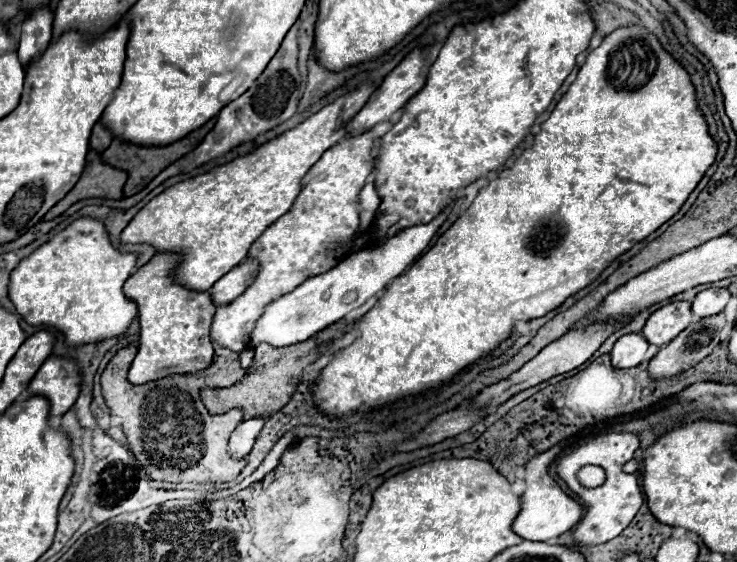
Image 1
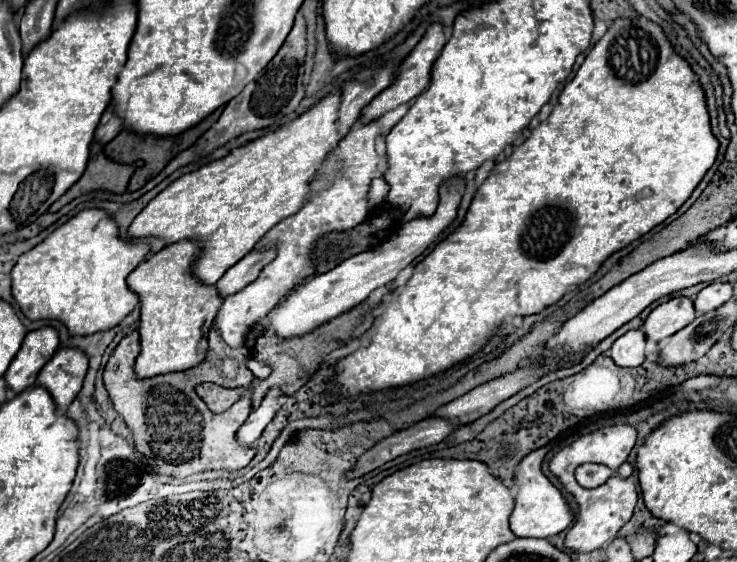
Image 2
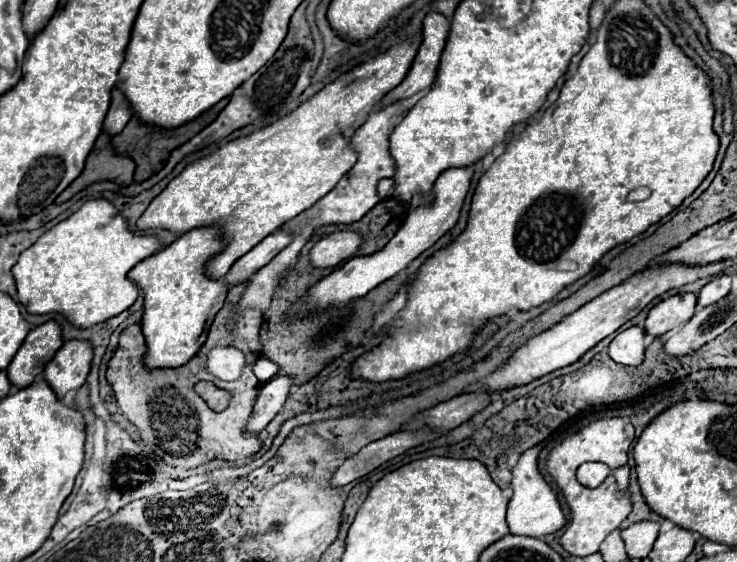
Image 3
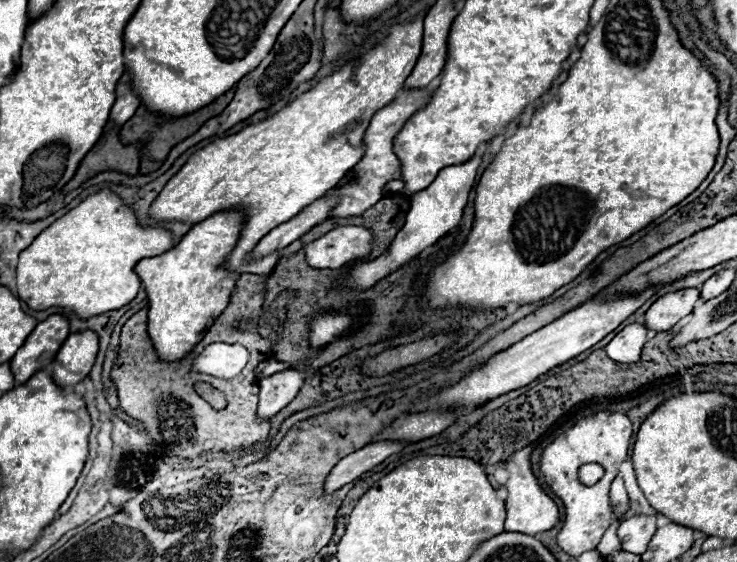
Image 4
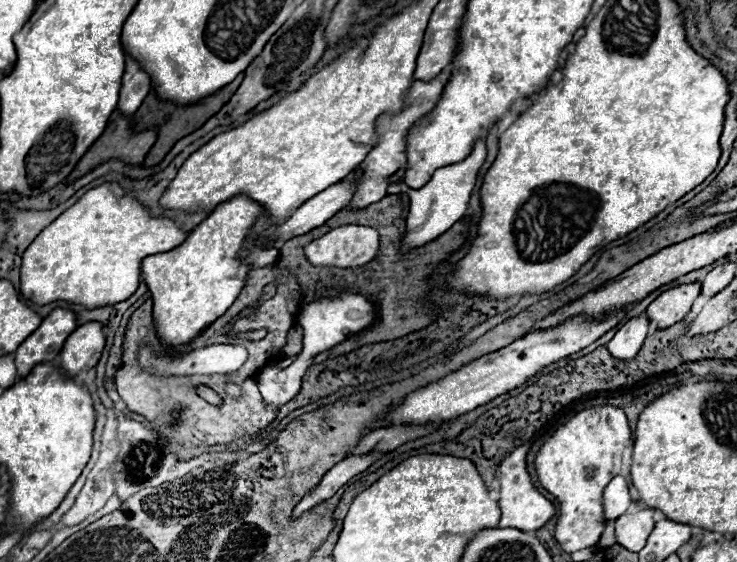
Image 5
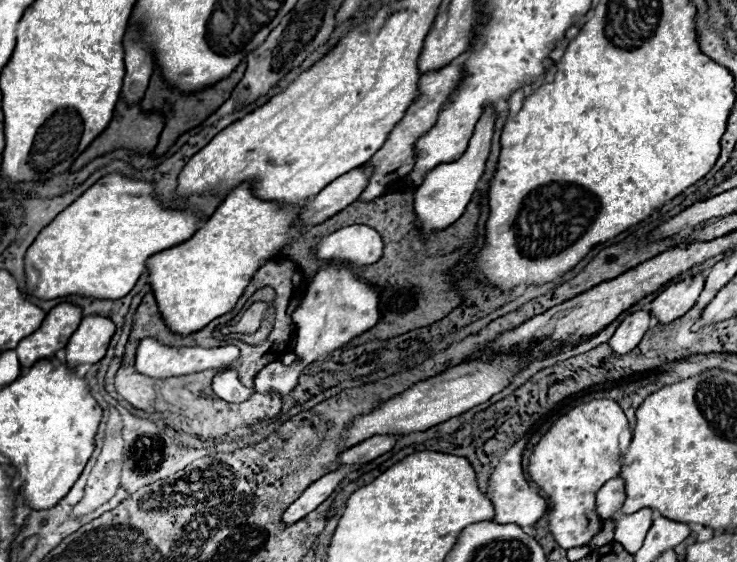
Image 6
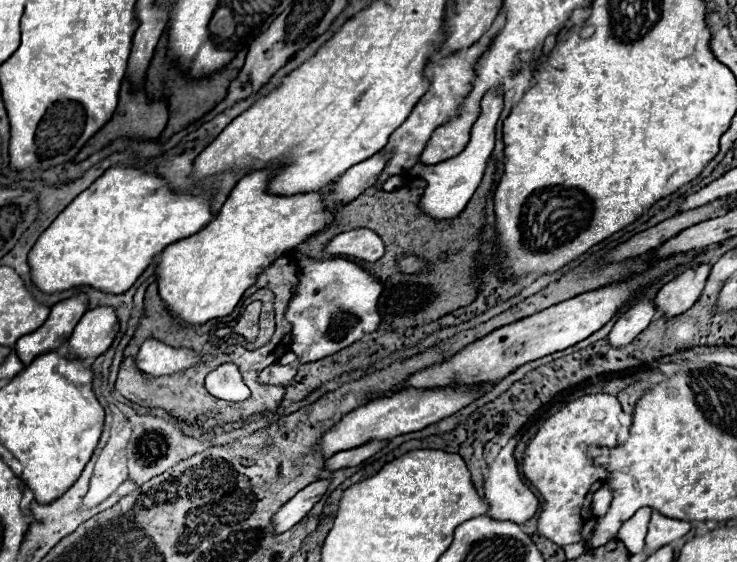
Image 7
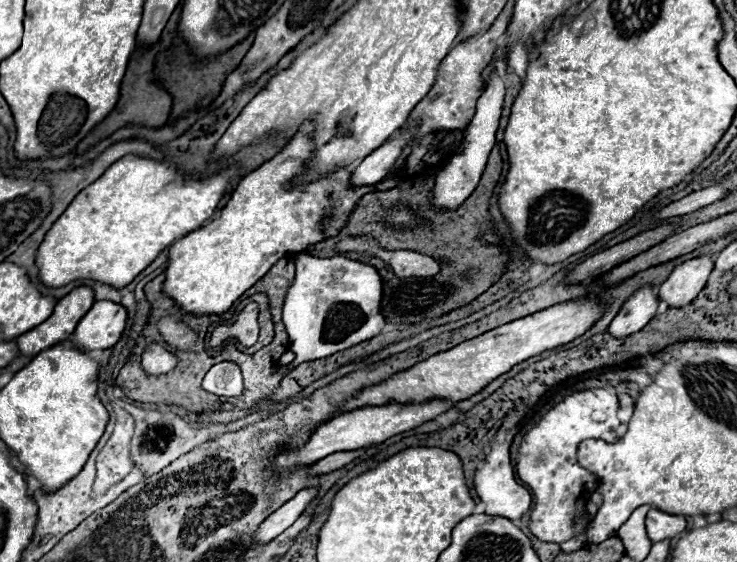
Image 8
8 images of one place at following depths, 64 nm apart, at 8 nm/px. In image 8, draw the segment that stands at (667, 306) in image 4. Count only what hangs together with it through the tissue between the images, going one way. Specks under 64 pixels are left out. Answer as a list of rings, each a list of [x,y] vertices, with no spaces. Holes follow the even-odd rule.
[[[704,254],[692,260],[686,260],[684,264],[678,264],[668,280],[660,286],[660,300],[668,302],[670,308],[680,308],[690,304],[698,292],[706,286],[708,276],[712,272],[712,254]]]

